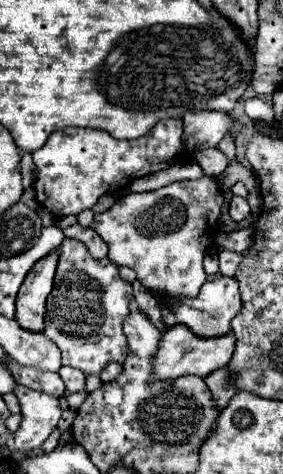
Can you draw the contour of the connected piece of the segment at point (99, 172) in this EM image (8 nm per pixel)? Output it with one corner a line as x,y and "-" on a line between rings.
170,117
158,121
146,135
126,141
96,129
58,129
48,137
44,147
32,153
36,165
36,201
52,211
54,217
92,209
100,195
128,187
136,177
164,171
184,159
182,131
182,119

